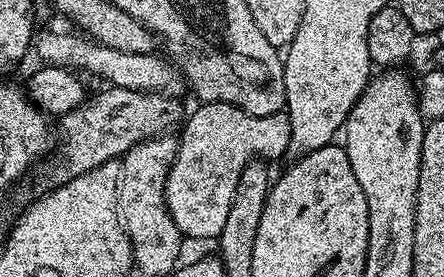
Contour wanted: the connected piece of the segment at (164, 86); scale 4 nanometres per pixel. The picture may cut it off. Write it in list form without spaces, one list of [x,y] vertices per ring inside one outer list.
[[[45,32],[42,36],[40,33],[35,40],[35,52],[45,59],[42,61],[46,65],[102,76],[106,85],[115,88],[139,90],[140,92],[164,92],[166,96],[175,97],[180,97],[181,91],[186,91],[187,85],[180,67],[164,55],[153,52],[123,54],[123,50],[111,50],[111,46],[103,46],[95,40],[90,40],[86,35],[73,32]]]

